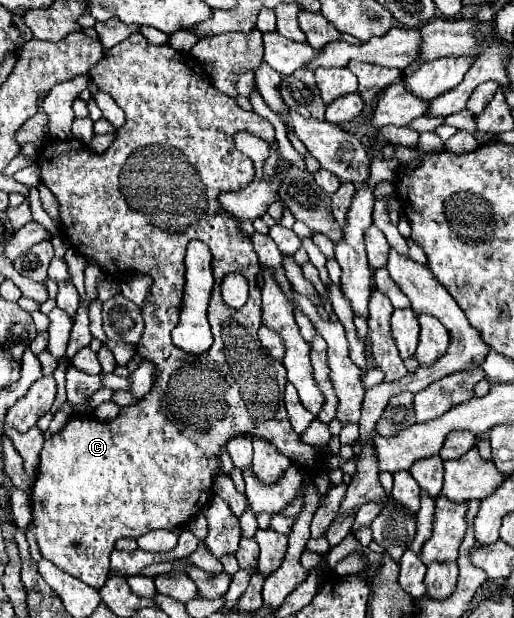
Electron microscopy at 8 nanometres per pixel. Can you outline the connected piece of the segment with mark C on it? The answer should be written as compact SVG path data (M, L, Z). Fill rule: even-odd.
M133 33L113 49L107 49L103 61L89 69L89 77L125 111L127 121L117 131L117 139L101 155L93 153L77 139L49 141L43 145L37 159L41 181L61 203L61 225L67 241L85 257L93 257L107 271L137 271L153 277L149 297L143 305L145 331L137 345L139 355L157 367L153 389L137 405L123 407L111 421L71 417L59 433L49 435L41 451L39 475L31 493L33 523L37 525L41 555L95 589L107 581L109 553L117 539L137 539L153 529L173 531L207 507L213 495L213 477L219 467L219 447L235 433L271 441L285 457L307 471L317 471L321 465L319 451L303 445L289 423L283 401L287 383L285 367L267 353L257 337L263 325L257 253L249 237L241 235L239 223L223 213L217 201L221 191L239 191L255 177L253 161L237 149L233 135L249 131L265 141L275 141L275 129L267 119L243 111L233 97L217 91L195 57L189 53L169 53L169 49L169 45L149 45L141 33ZM193 239L201 239L209 245L215 277L207 309L215 341L211 349L201 355L189 355L171 341L171 329L179 321L185 285L185 249ZM231 271L241 271L249 281L249 299L239 309L231 309L221 299L221 281Z

